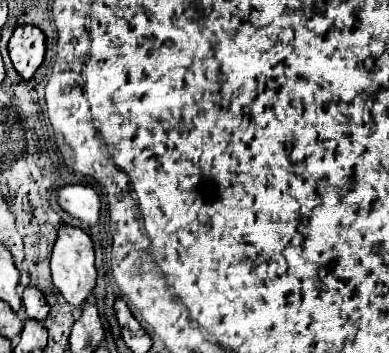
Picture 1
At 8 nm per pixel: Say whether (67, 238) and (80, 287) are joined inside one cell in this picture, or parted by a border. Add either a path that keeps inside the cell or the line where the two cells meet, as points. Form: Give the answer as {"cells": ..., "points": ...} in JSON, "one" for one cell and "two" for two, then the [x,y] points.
{"cells":"one","points":[[83,285]]}

